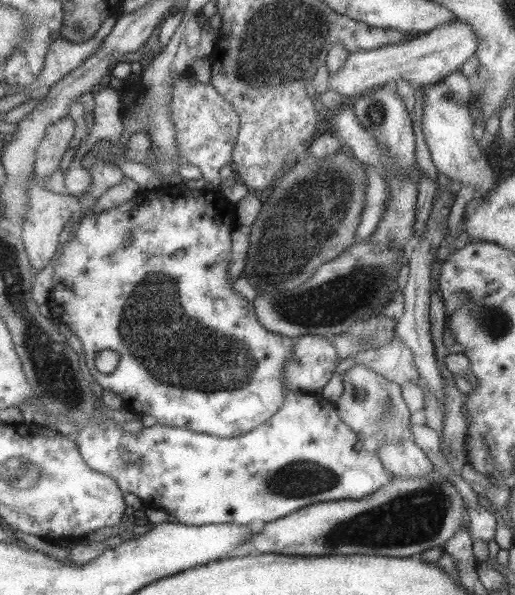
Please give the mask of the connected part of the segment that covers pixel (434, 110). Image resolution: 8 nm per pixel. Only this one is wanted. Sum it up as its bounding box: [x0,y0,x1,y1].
[419,69,498,195]

